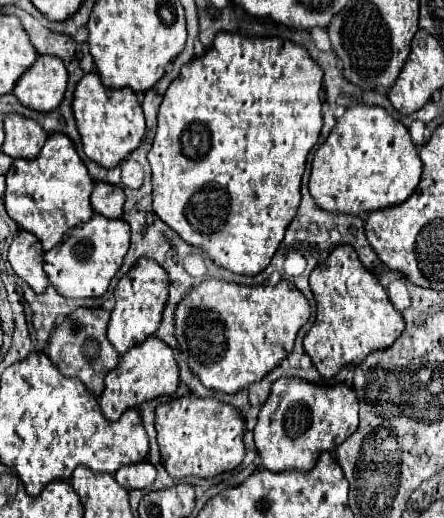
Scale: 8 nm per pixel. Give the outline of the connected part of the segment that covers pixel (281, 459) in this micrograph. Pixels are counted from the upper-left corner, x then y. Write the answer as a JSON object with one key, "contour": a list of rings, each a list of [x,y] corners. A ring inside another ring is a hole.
{"contour":[[[281,377],[273,383],[255,425],[255,447],[269,471],[309,471],[319,453],[333,451],[357,429],[357,395],[345,383],[317,385],[297,377]]]}

